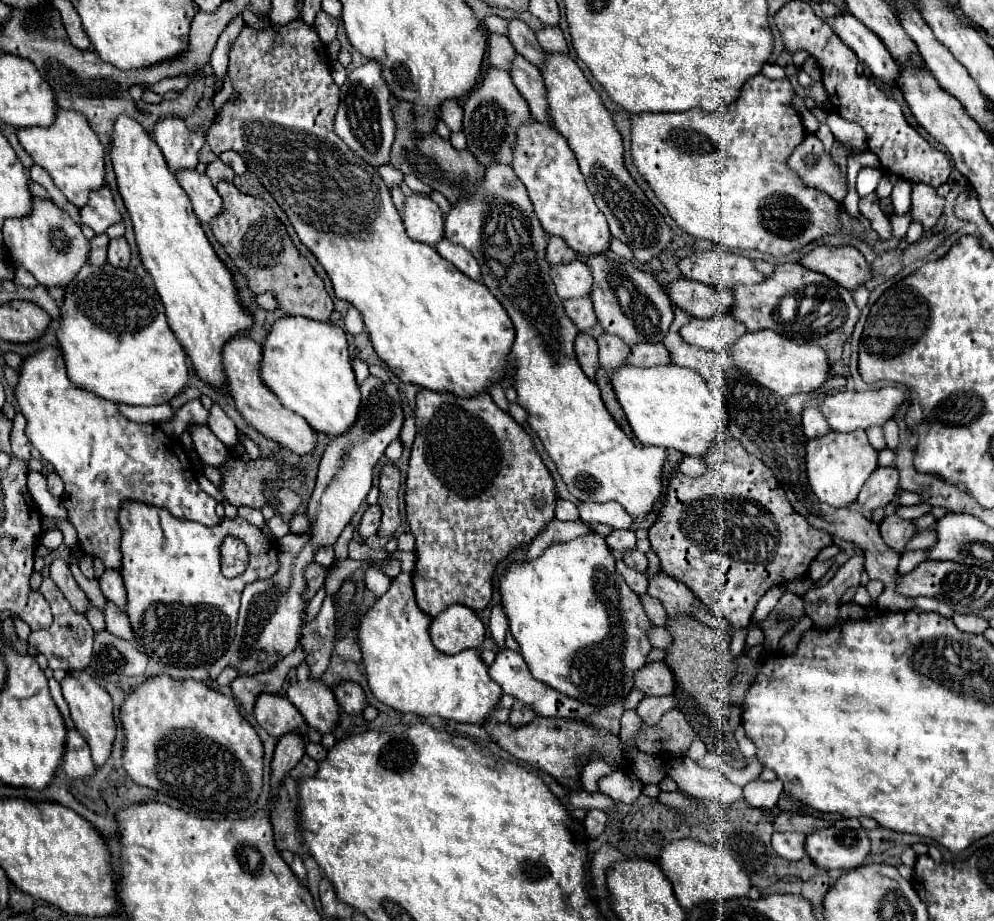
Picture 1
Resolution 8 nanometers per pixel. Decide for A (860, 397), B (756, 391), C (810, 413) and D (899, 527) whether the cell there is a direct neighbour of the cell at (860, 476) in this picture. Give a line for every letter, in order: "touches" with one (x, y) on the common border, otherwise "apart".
A: touches (847, 432)
B: touches (811, 487)
C: touches (819, 436)
D: apart

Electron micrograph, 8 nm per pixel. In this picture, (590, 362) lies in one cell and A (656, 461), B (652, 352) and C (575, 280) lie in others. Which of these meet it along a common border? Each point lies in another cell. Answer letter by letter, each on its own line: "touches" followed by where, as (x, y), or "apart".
A: touches (578, 360)
B: apart
C: apart

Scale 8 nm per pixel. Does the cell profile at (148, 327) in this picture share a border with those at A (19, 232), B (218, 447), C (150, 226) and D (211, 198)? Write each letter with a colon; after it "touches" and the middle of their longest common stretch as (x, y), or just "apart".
A: touches (76, 274)
B: apart
C: touches (169, 323)
D: apart

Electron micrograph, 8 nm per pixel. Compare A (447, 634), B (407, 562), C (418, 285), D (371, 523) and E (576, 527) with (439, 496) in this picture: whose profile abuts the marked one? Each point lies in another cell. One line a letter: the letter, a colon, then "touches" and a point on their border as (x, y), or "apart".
A: touches (454, 604)
B: touches (415, 562)
C: touches (452, 394)
D: apart
E: touches (541, 531)

